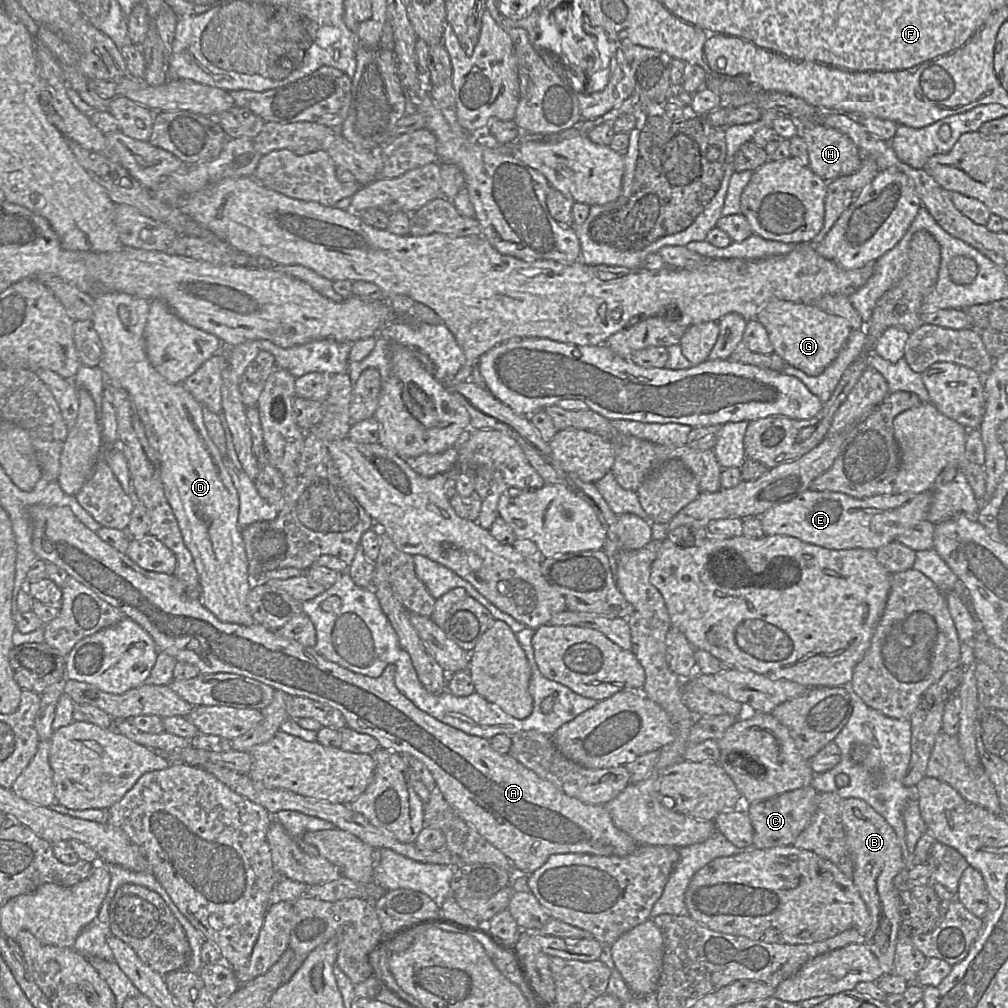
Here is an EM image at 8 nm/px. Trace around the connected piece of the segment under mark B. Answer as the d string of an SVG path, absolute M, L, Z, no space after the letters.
M843 799L841 817L846 843L854 862L853 882L871 916L864 943L877 956L884 974L892 973L901 927L899 892L894 885L895 877L905 867L901 846L894 829L864 800Z

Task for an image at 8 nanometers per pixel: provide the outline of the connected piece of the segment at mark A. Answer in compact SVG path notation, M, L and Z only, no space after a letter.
M36 504L29 507L28 513L33 526L32 547L37 557L64 569L69 576L131 618L150 634L160 653L172 656L177 662L196 666L201 674L237 674L290 696L308 698L339 710L347 727L376 738L380 748L420 760L433 775L436 786L455 813L499 849L515 869L531 874L554 854L585 853L624 857L638 848L628 834L614 825L604 805L586 804L567 796L509 754L496 752L490 740L466 734L416 707L395 686L395 665L387 665L380 677L371 678L343 668L319 655L313 647L305 647L284 638L261 624L243 626L222 622L203 605L197 590L187 589L174 575L142 569L87 528L70 507Z

